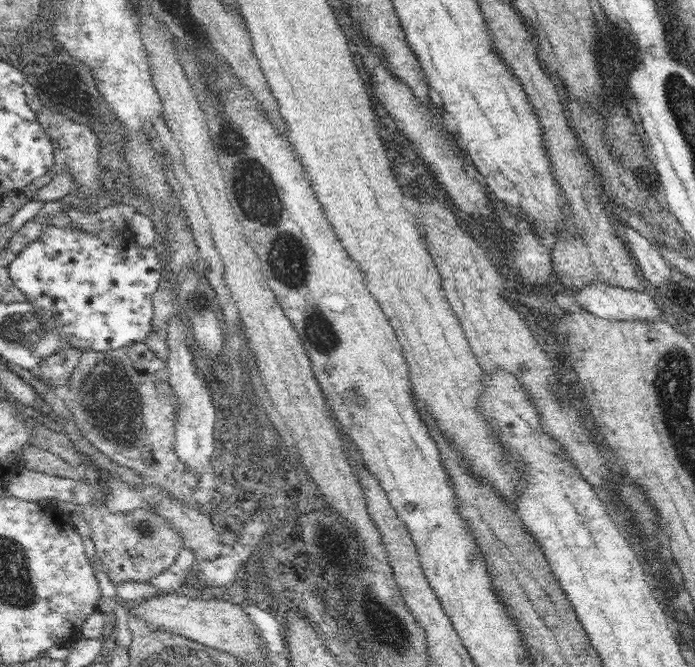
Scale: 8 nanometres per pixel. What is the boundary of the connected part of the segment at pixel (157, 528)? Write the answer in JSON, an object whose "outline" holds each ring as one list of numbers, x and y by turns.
{"outline":[[103,503,96,509,87,506,87,511,82,512,81,515,92,530,90,540,94,540,94,544,96,544,96,557,100,559,102,567,106,569,105,573,116,587,125,582,150,583,152,579,156,579,162,572,175,565,179,553,184,549,185,542,181,540,179,534,174,532,172,526,168,525,162,516,151,512,146,505,122,514,110,513,108,507]]}

